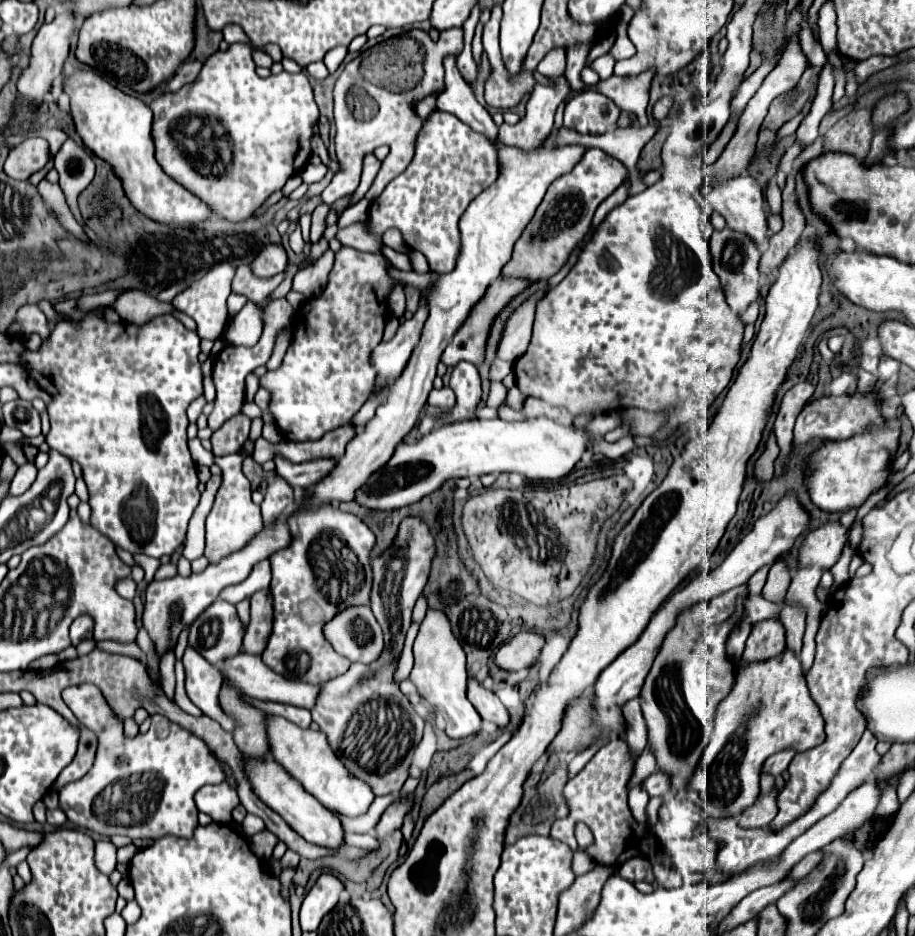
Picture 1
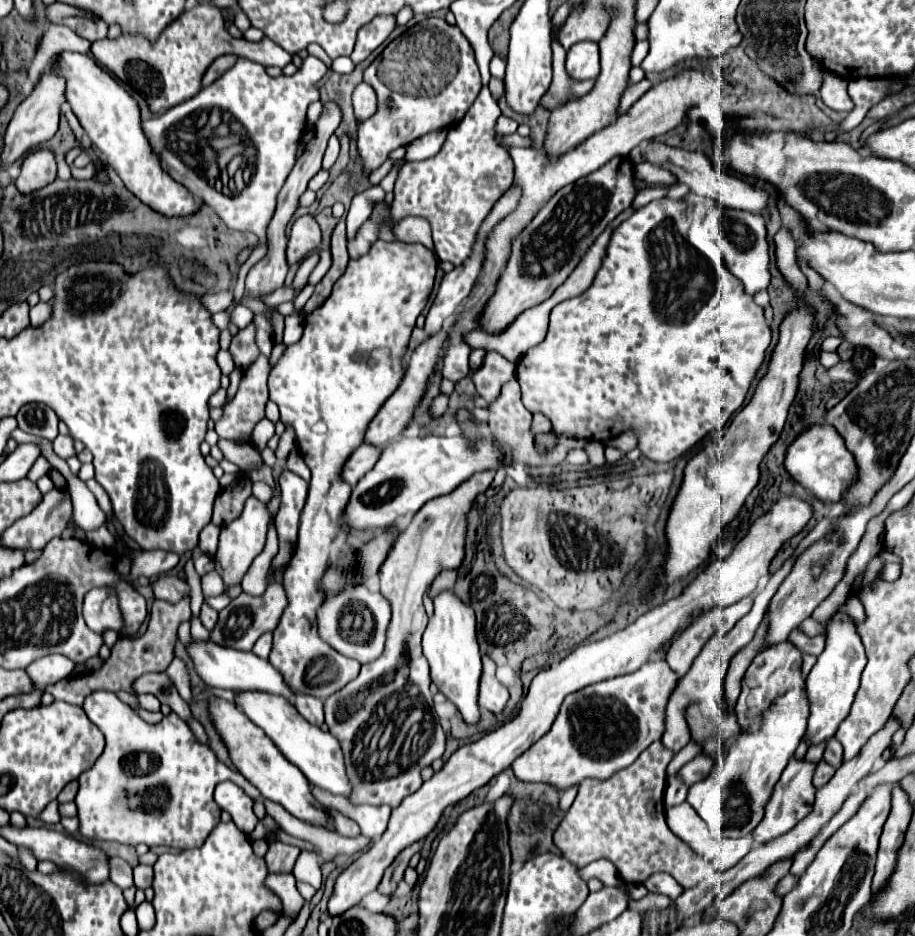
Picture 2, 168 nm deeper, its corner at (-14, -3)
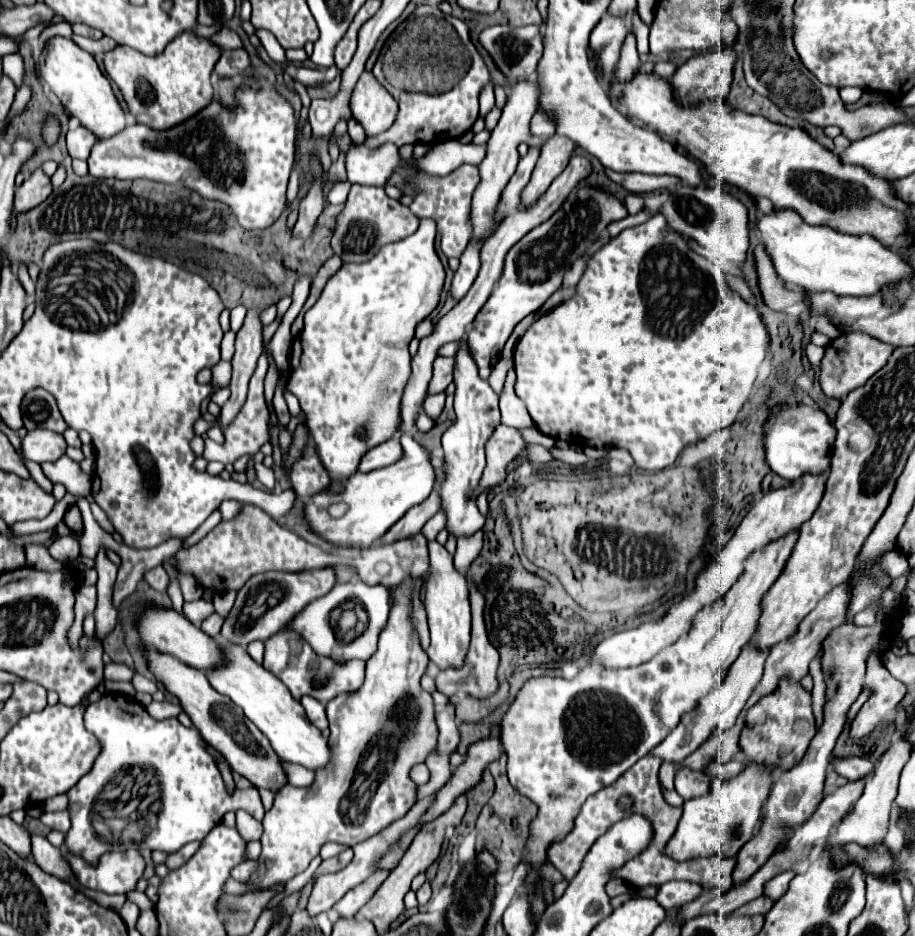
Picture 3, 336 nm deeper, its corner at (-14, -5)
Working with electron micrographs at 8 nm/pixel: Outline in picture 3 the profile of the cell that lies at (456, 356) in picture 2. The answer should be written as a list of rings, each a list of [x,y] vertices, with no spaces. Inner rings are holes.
[[[436,358],[436,364],[432,366],[434,374],[428,384],[428,394],[438,394],[448,388],[452,382],[452,370],[454,370],[454,358]]]

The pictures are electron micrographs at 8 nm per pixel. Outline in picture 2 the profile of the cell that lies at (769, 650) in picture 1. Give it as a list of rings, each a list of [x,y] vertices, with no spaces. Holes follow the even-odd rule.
[[[788,640],[780,642],[776,646],[768,646],[752,660],[750,668],[746,670],[746,674],[742,678],[742,692],[736,702],[736,716],[738,716],[742,730],[752,728],[752,726],[756,728],[762,720],[764,708],[768,708],[772,702],[776,702],[778,696],[782,696],[784,692],[790,692],[790,690],[804,688],[804,682],[800,678],[800,668],[802,668],[802,654]]]

